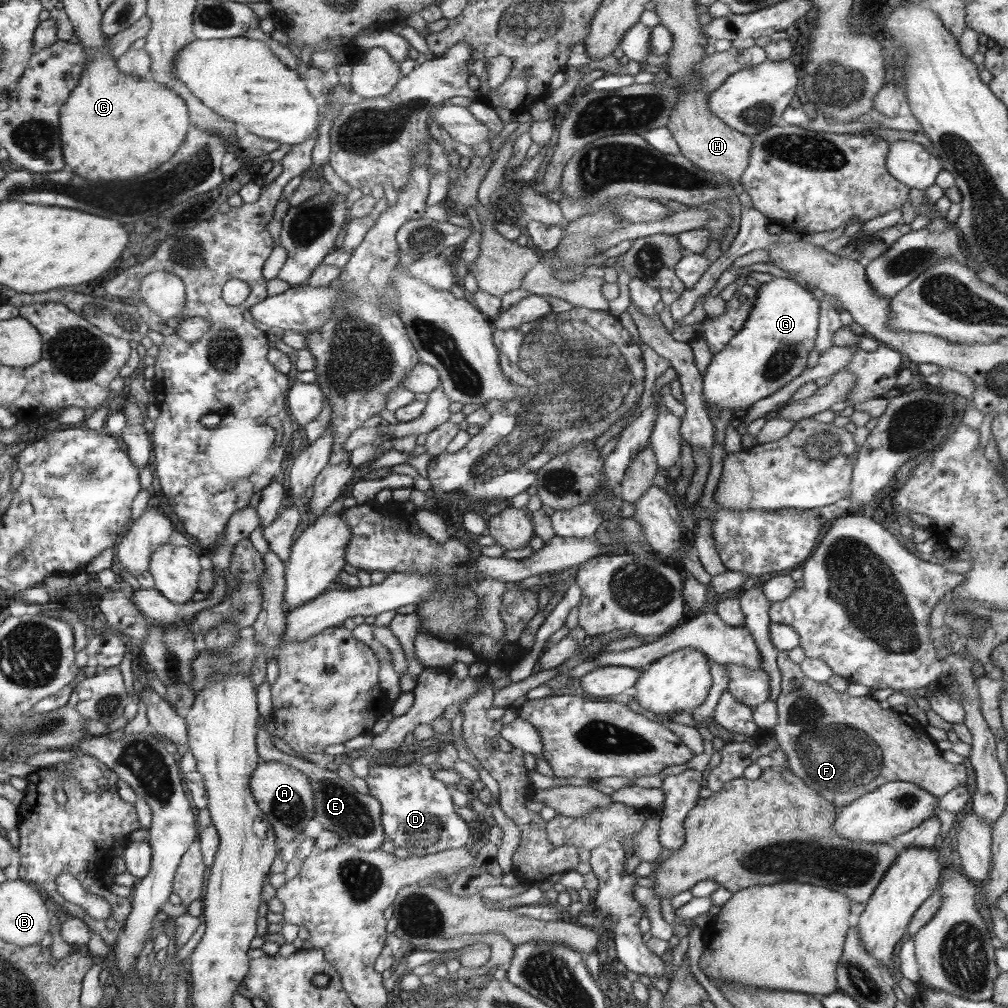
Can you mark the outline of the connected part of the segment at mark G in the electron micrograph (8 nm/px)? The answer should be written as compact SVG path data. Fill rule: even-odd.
M774 277L757 288L756 301L744 327L724 350L713 354L703 376L704 401L710 406L729 408L732 413L748 409L760 399L790 384L807 368L807 358L817 344L821 304L804 283Z

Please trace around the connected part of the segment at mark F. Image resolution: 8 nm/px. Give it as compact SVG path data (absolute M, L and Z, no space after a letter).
M778 650L781 694L776 700L778 723L773 733L789 762L790 772L840 808L890 781L910 781L938 798L966 785L968 770L942 758L924 725L910 718L910 734L900 732L907 713L884 709L869 696L836 692L827 682L806 678L799 664Z

